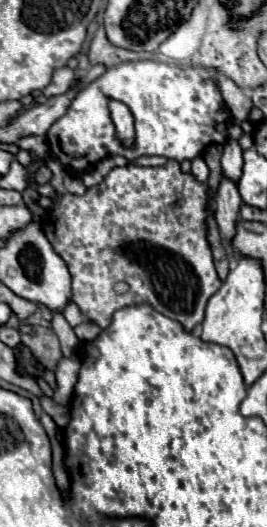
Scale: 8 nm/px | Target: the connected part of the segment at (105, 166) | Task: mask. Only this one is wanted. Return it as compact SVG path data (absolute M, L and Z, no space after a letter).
M108 156L108 158L96 162L88 172L84 172L84 176L82 176L82 178L84 178L84 186L90 188L90 186L100 184L102 178L104 178L112 168L116 168L116 166L126 166L126 164L128 164L128 160L122 158L122 156Z

